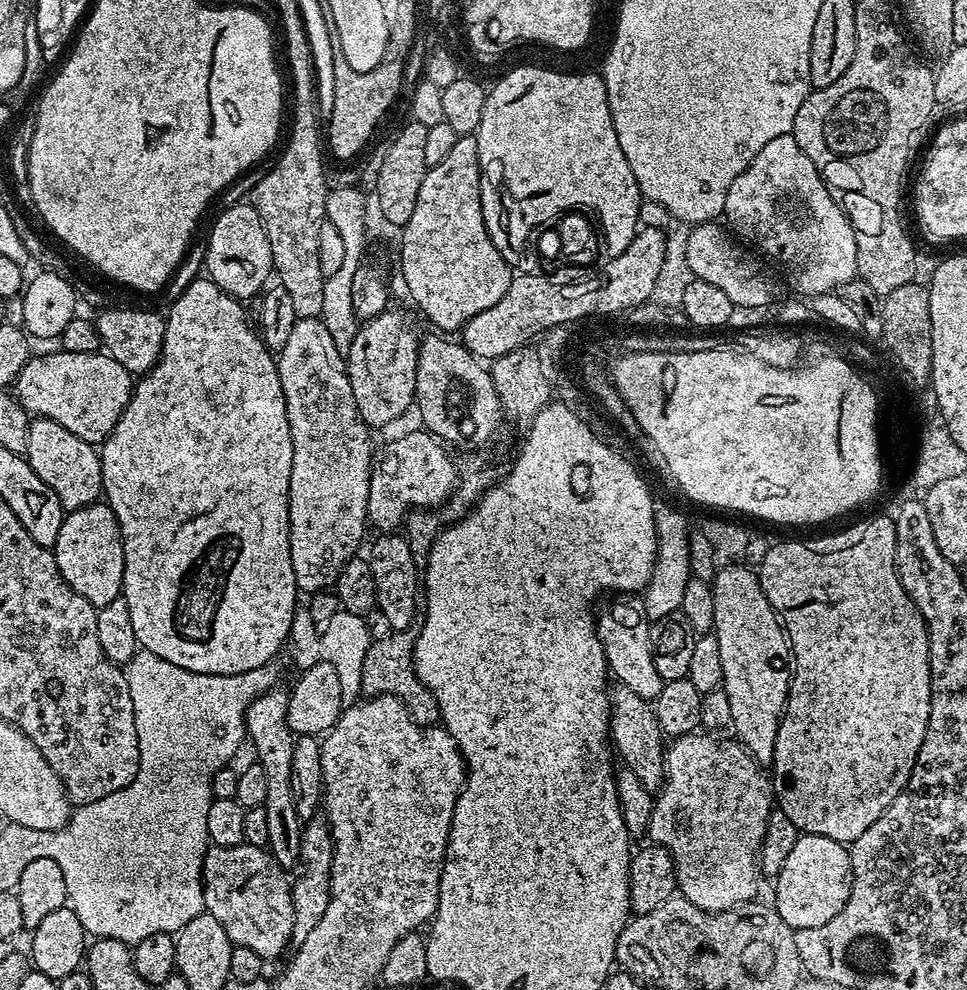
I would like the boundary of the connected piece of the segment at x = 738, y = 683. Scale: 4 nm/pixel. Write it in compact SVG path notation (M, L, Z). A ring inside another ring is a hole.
M728 564L725 568L723 565L711 582L714 594L712 632L722 650L722 689L730 700L731 731L736 731L733 732L735 739L761 766L768 766L774 754L778 726L784 717L793 667L788 634L762 590L759 575L751 567L740 564Z

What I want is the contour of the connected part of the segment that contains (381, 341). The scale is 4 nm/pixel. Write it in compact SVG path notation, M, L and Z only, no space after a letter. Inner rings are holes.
M387 310L380 316L361 323L353 338L353 344L346 355L350 386L354 390L354 402L358 414L363 418L369 429L384 428L391 420L396 420L415 401L415 368L418 362L421 341L404 325L404 316L400 312Z

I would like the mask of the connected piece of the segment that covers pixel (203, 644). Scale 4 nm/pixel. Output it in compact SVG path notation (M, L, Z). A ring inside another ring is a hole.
M207 278L201 280L192 280L180 292L180 297L172 304L172 309L166 312L165 326L165 342L162 346L160 360L156 365L139 379L135 381L132 396L128 400L126 410L118 418L118 422L114 426L114 430L104 439L103 444L99 445L100 465L102 466L102 482L104 483L103 495L106 497L106 502L114 510L114 514L118 518L118 526L120 527L120 537L124 543L124 590L123 598L126 606L130 606L130 622L134 626L134 634L136 635L136 643L143 651L150 654L158 654L158 658L166 658L166 662L174 662L174 666L182 666L182 670L190 670L198 674L242 674L246 670L254 670L262 668L273 663L272 659L280 652L280 647L283 644L289 643L292 635L292 621L298 615L296 609L296 596L298 597L298 589L296 579L294 578L294 566L290 562L290 546L294 542L290 539L290 526L288 525L288 487L290 486L290 470L294 462L294 446L290 438L290 422L286 414L286 398L282 390L282 382L278 378L278 370L276 369L276 356L269 352L264 341L261 340L259 331L255 327L248 325L248 316L244 313L245 305L241 301L235 300L230 294L226 294L226 290L222 290Z

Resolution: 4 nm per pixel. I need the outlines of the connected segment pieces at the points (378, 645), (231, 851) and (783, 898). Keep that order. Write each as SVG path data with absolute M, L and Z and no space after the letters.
M415 627L406 630L385 631L385 636L377 635L372 641L370 650L366 650L366 662L362 662L362 686L361 693L369 696L393 696L398 698L406 706L408 713L424 728L430 728L440 724L440 711L438 702L426 686L418 678L414 670L414 646L416 645L417 629Z
M246 843L229 848L209 847L202 866L204 911L218 918L218 922L222 922L222 930L226 930L233 945L246 946L246 950L254 950L254 954L258 954L265 962L272 962L275 956L283 954L284 947L292 944L294 930L292 886L290 876L280 868L283 868L281 861L275 860L267 848L250 846Z
M818 834L797 835L793 849L782 862L782 870L774 877L776 884L776 913L791 928L813 928L830 922L846 898L850 898L852 885L852 854L845 845L834 838L822 838Z

